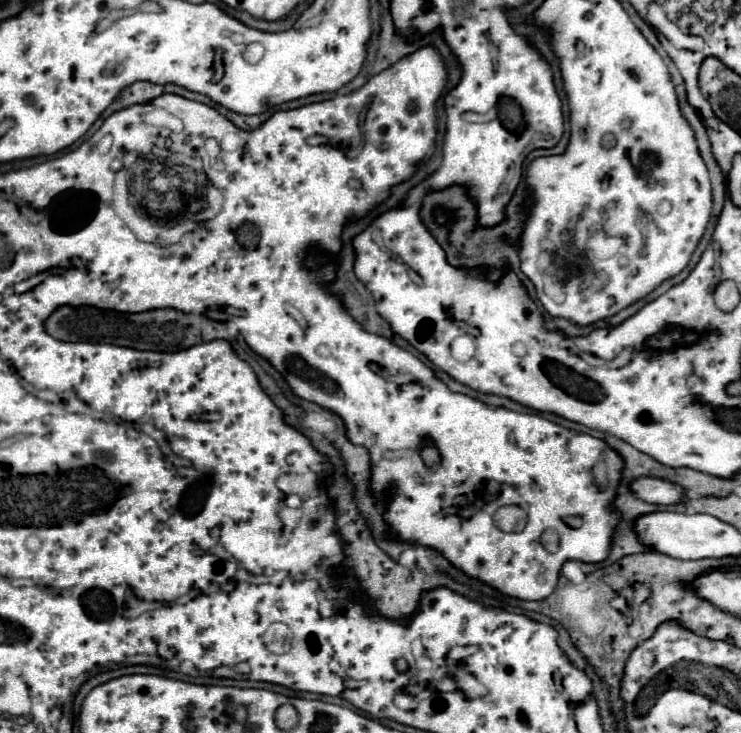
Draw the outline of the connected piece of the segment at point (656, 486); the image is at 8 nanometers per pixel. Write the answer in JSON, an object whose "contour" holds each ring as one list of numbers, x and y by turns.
{"contour":[[636,478,630,482,630,490,644,502,650,504,678,504,686,496,670,486,670,482,660,478]]}

